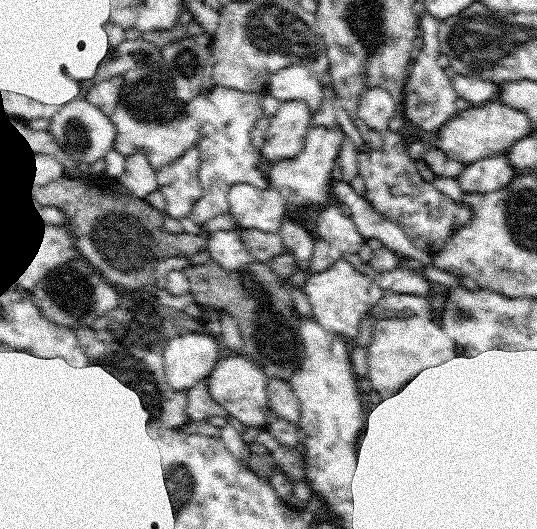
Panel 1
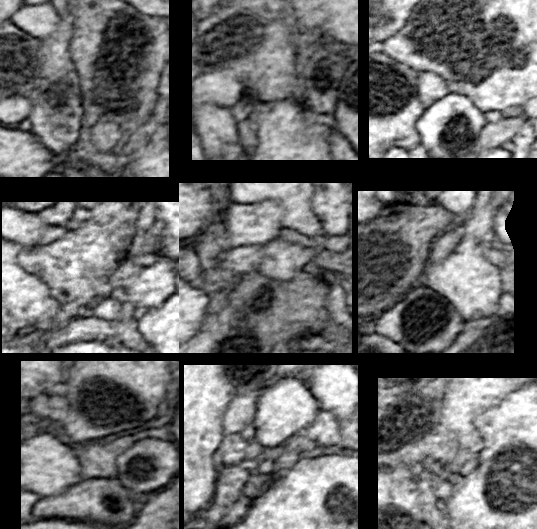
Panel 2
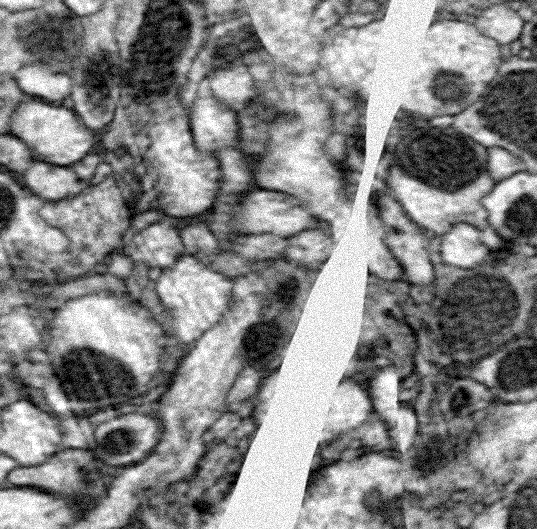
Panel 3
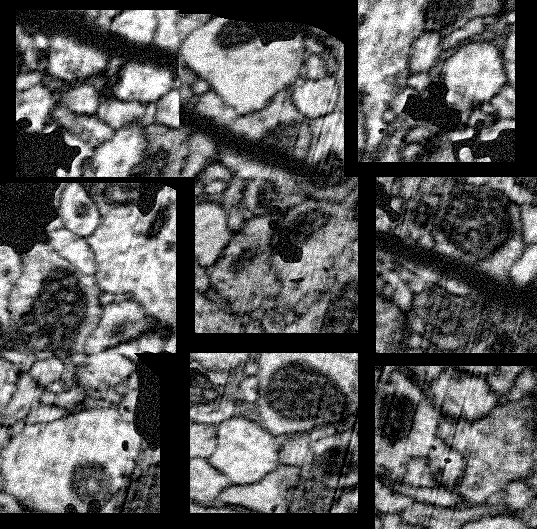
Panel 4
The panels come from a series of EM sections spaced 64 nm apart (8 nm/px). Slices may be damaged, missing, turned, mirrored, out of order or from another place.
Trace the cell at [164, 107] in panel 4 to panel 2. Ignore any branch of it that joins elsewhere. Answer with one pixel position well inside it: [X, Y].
[282, 260]

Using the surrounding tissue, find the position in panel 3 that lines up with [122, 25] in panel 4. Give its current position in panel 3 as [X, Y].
[213, 80]

